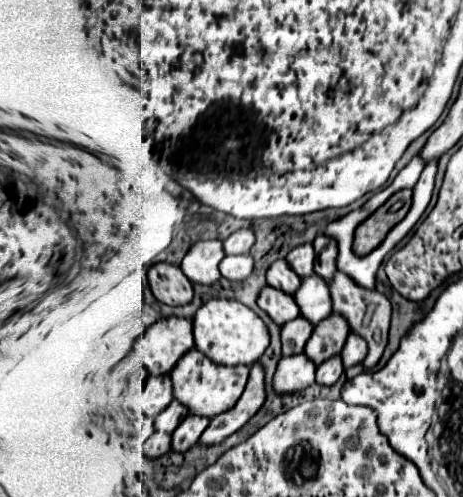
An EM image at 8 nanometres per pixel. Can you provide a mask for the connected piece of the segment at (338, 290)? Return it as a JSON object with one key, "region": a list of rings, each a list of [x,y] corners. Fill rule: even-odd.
{"region":[[[335,271],[333,281],[331,281],[331,297],[333,297],[333,311],[347,317],[351,329],[355,333],[359,333],[361,337],[365,337],[365,341],[369,343],[369,353],[363,359],[363,367],[365,367],[365,371],[369,371],[373,365],[377,365],[377,361],[381,359],[385,345],[387,345],[387,333],[389,333],[389,321],[391,321],[391,303],[387,299],[387,295],[379,293],[377,289],[365,289],[361,285],[355,285],[355,281],[347,273]],[[377,331],[379,331],[379,339],[375,335]]]}

